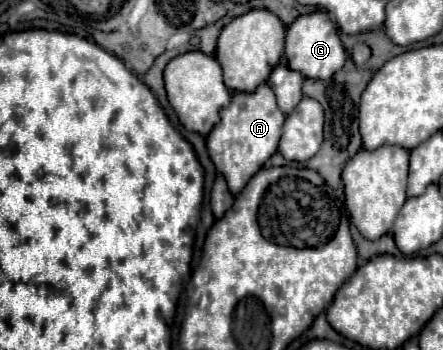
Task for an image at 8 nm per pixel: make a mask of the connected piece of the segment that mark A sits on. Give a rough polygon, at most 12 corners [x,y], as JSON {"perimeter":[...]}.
{"perimeter":[[267,83],[233,93],[207,135],[237,195],[277,151],[285,113]]}

